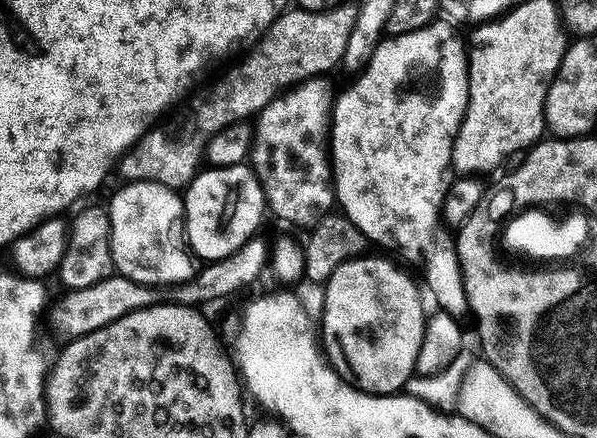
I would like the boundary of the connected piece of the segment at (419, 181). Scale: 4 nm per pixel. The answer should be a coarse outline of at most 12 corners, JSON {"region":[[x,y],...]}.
{"region":[[446,19],[379,41],[332,101],[336,205],[468,306],[438,233],[468,107]]}

